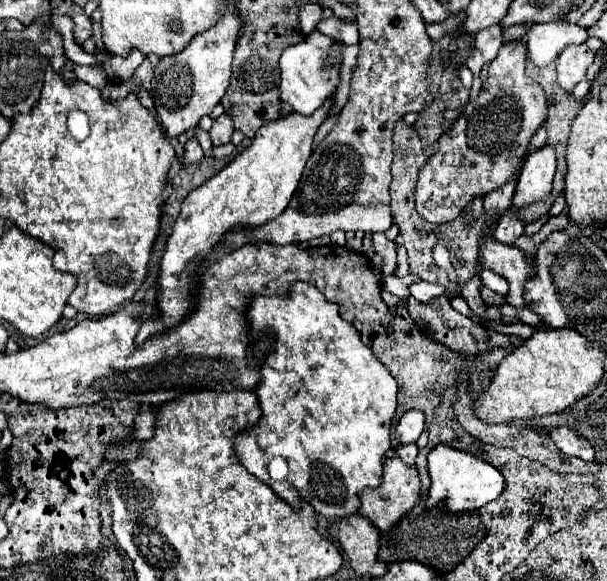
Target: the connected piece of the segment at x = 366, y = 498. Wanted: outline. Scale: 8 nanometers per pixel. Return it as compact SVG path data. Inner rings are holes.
M399 457L387 459L385 467L383 467L383 483L377 489L363 489L361 495L361 509L359 513L365 517L369 517L369 521L381 529L381 531L389 531L393 529L399 519L409 513L421 499L421 481L419 481L419 473L415 467L405 465Z

